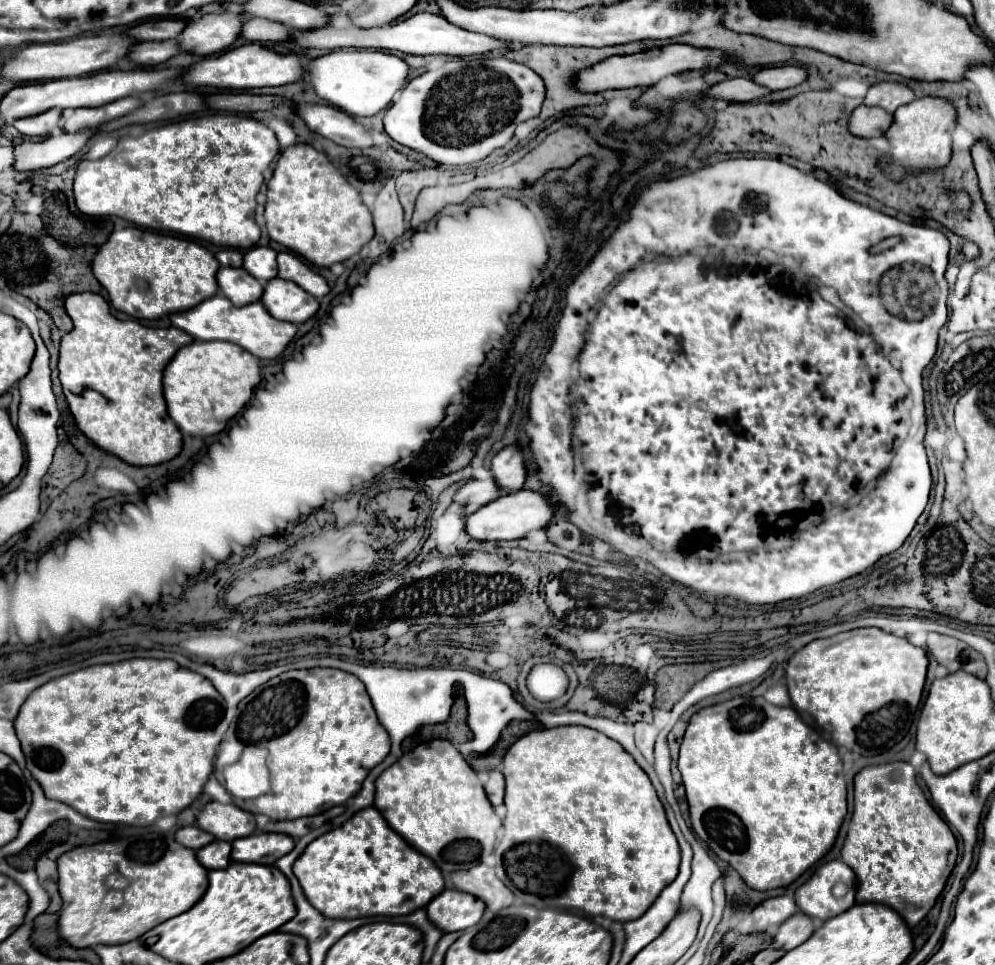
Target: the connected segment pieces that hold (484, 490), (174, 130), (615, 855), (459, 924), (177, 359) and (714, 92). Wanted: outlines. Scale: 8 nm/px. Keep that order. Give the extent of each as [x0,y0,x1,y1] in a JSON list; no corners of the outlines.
[[454,479,502,507],[74,115,280,249],[496,725,680,923],[426,889,484,933],[164,341,260,437],[708,79,772,101]]

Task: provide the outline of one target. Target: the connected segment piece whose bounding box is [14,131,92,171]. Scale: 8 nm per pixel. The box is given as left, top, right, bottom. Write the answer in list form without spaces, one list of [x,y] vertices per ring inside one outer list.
[[[80,131],[74,135],[52,135],[40,143],[22,143],[16,147],[16,163],[18,171],[32,171],[42,167],[52,167],[76,151],[84,147],[84,143],[92,137],[92,131]]]

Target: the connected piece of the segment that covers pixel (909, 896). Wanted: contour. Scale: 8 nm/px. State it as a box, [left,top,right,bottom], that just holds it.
[840,761,958,927]

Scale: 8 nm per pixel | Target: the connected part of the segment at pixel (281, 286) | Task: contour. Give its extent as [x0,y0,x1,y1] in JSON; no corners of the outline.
[262,277,318,323]

